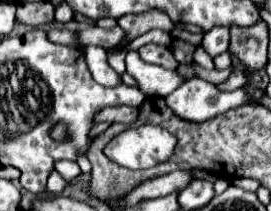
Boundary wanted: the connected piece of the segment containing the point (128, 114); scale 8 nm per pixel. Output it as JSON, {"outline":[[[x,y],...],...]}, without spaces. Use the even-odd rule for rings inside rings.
{"outline":[[[109,106],[109,108],[101,108],[99,112],[95,112],[93,116],[93,124],[103,124],[103,122],[123,122],[123,124],[131,124],[137,118],[137,108],[129,108],[129,106]]]}

